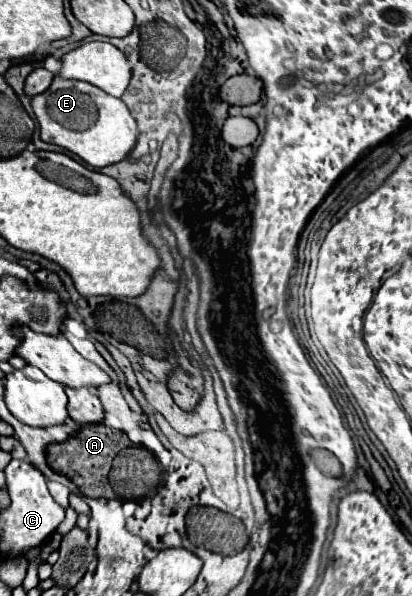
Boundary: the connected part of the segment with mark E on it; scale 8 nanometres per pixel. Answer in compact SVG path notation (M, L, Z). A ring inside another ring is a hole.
M55 77L53 85L45 93L31 99L31 107L41 127L41 139L45 143L55 143L69 153L75 153L91 167L105 167L117 163L127 157L129 149L135 145L137 125L129 109L123 105L121 99L111 97L89 83L61 81L59 77ZM103 117L109 121L109 127Z

